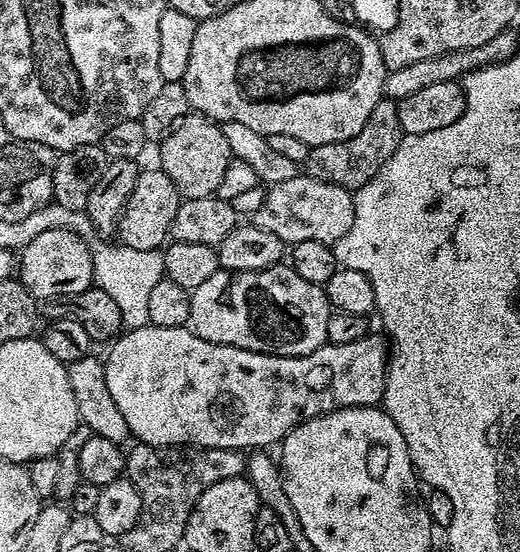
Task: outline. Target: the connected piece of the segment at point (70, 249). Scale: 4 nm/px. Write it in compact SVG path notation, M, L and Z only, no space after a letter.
M50 229L49 232L41 232L41 236L31 240L20 251L17 276L30 295L37 300L76 294L92 287L94 274L91 253L84 239L71 230Z

